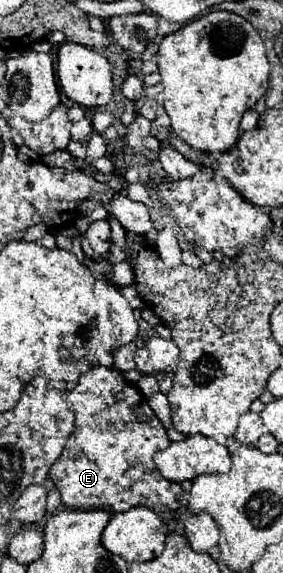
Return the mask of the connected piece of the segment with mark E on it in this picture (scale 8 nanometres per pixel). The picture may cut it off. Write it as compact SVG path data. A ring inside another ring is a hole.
M79 362L81 380L67 394L75 412L75 434L69 438L61 460L51 468L51 480L67 506L107 508L125 512L137 504L155 512L177 510L187 502L181 484L159 474L153 454L169 446L167 432L151 412L147 400L135 386L125 384L115 368L103 368Z

